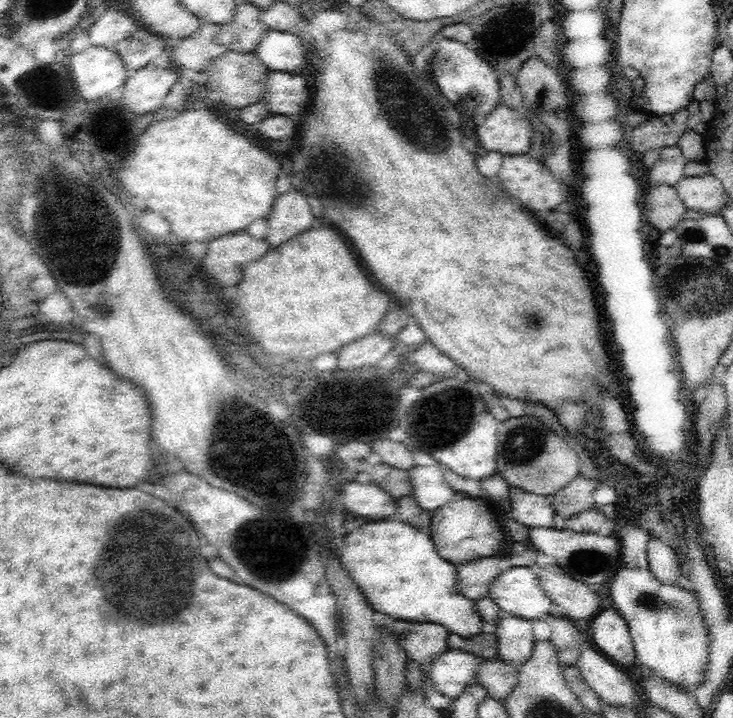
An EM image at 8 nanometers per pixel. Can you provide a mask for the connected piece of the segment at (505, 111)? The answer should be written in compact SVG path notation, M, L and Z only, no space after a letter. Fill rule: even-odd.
M498 104L494 112L488 114L486 122L478 126L478 138L486 150L498 150L502 154L524 154L532 148L532 126L528 120L506 106Z

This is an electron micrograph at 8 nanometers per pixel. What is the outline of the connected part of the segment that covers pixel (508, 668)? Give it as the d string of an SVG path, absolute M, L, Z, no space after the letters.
M482 662L478 668L476 684L488 690L488 698L494 700L506 700L508 694L516 688L520 680L520 668L518 664L510 662Z

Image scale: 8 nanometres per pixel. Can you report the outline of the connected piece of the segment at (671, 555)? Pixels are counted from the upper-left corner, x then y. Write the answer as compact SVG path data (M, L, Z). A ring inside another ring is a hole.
M652 538L648 544L648 566L650 574L656 576L660 584L674 584L682 576L682 564L678 554L656 538Z

